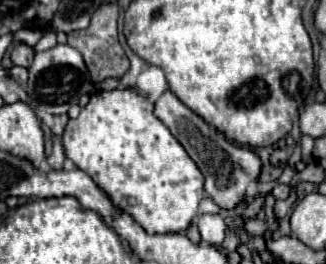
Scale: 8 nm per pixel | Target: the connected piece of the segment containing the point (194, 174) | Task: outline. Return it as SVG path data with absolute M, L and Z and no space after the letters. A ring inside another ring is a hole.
M133 88L91 94L89 104L81 108L77 120L69 120L63 146L67 158L79 170L85 170L147 234L183 232L205 198L204 177L199 168L169 128L153 114L153 104Z

